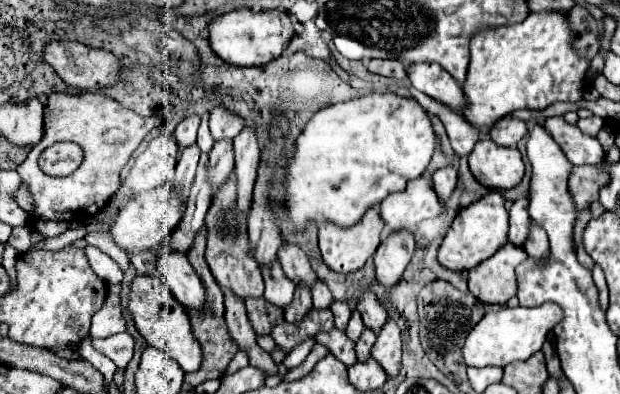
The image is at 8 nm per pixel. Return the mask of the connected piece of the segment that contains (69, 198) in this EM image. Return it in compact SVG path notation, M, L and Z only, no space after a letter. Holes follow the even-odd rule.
M53 93L49 97L47 109L45 109L45 131L47 131L47 135L43 135L41 143L35 145L31 149L31 153L27 155L27 159L17 167L17 173L19 173L21 181L27 185L31 199L33 199L31 217L35 217L39 221L79 221L79 223L89 221L95 213L99 213L107 205L107 199L117 191L117 187L121 183L119 173L121 173L123 165L129 161L129 157L133 155L133 151L143 141L143 137L159 125L161 125L161 117L155 117L155 119L153 117L149 117L149 119L139 117L137 113L119 105L117 101L103 97L101 93L85 93L85 95ZM57 141L73 141L73 143L81 145L85 151L85 159L83 159L81 167L75 173L71 173L69 177L49 177L39 167L39 155Z

